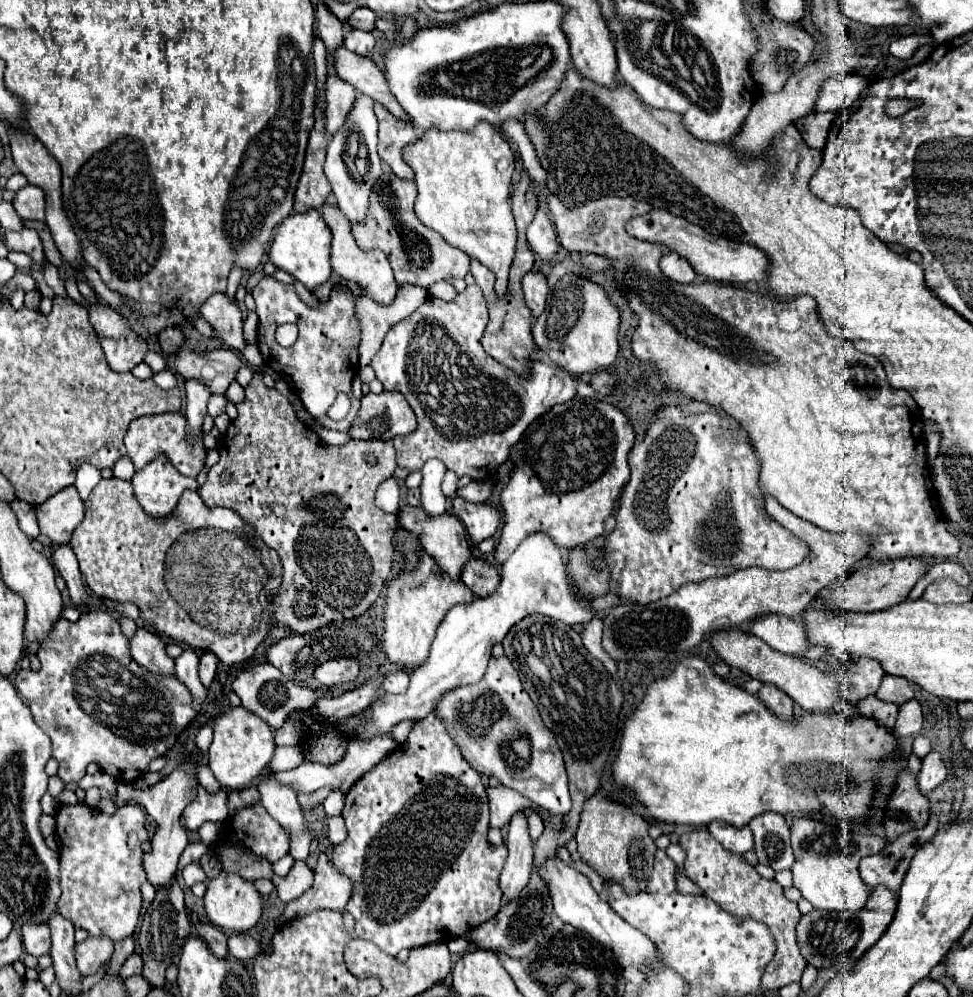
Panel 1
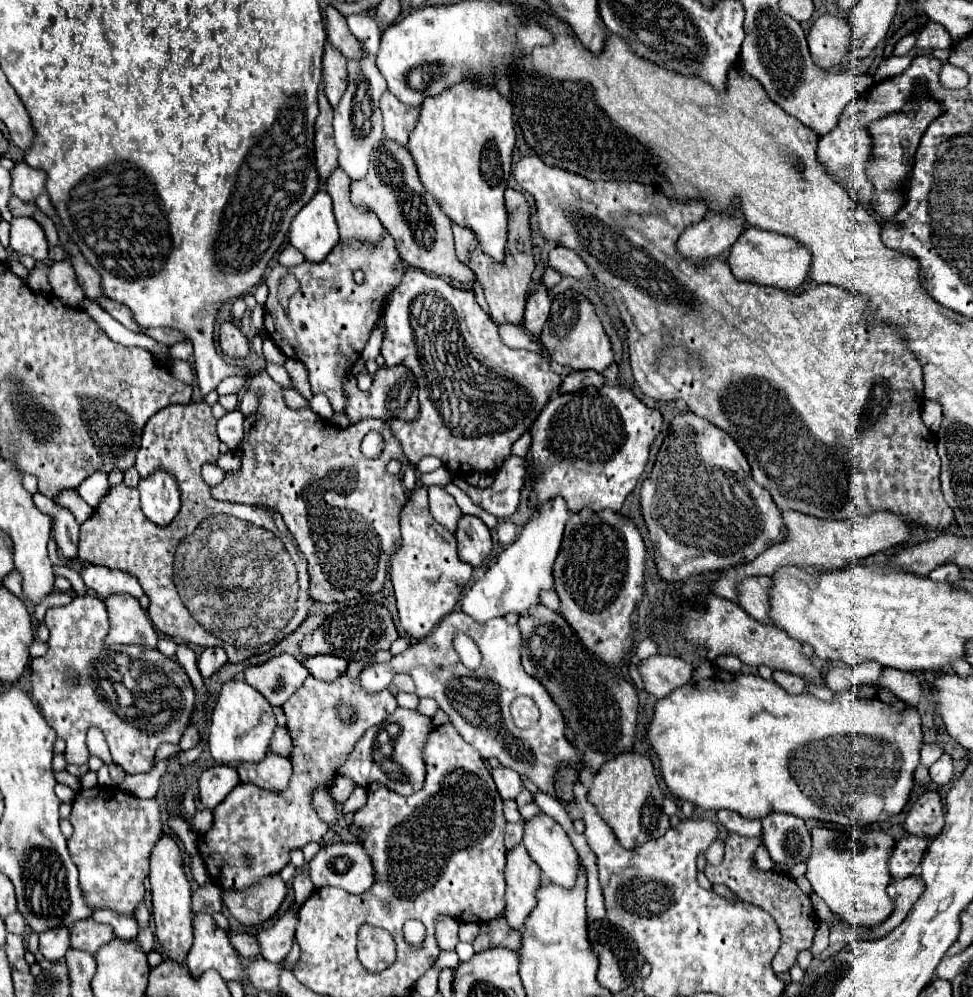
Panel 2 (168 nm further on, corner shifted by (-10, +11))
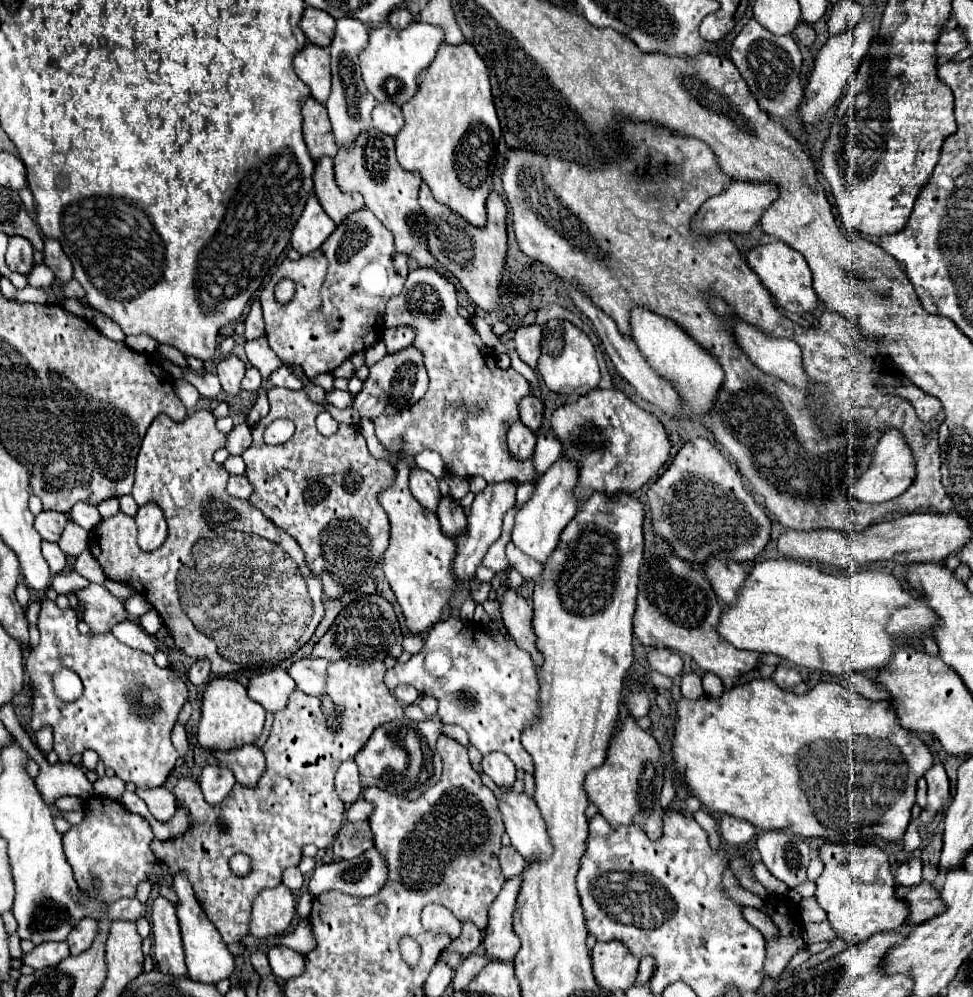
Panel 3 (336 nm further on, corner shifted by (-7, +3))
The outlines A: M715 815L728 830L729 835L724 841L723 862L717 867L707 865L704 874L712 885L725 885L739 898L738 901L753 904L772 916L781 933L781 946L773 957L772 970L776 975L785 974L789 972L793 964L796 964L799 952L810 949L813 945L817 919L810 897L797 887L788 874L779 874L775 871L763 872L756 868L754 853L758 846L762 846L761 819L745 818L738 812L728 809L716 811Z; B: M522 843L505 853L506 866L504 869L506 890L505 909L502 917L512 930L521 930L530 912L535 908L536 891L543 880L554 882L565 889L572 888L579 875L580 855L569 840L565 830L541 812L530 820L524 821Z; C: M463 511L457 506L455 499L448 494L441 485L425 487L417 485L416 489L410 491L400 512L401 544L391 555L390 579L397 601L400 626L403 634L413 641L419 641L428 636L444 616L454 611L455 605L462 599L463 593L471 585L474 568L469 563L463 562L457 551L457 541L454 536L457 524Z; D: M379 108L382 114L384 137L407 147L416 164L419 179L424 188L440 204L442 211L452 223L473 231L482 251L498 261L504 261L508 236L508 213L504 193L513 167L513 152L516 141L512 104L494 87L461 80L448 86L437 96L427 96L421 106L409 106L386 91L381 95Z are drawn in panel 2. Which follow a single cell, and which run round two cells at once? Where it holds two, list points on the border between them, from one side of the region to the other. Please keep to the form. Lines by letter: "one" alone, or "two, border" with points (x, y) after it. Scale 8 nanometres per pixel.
A: two, border (729, 833), (734, 832), (743, 836), (760, 837)
B: two, border (522, 843), (528, 855), (540, 870), (543, 879)
C: two, border (427, 487), (427, 507), (429, 513), (442, 526), (453, 533)
D: two, border (419, 108), (417, 121), (408, 134), (406, 146)

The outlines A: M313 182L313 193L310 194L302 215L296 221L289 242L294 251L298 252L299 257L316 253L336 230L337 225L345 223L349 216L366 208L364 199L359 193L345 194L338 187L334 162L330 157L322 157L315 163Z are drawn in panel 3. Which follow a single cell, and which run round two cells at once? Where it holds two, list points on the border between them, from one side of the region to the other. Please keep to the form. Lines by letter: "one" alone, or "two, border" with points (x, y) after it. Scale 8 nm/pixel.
A: two, border (314, 192), (322, 209), (337, 224)

